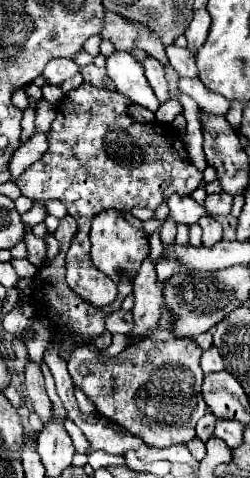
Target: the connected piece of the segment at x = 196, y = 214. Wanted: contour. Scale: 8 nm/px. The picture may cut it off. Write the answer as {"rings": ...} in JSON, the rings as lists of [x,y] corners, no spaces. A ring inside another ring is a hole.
{"rings":[[[171,195],[167,199],[167,205],[169,205],[171,219],[175,223],[181,223],[181,225],[193,225],[205,215],[205,209],[199,203],[195,203],[191,197]]]}

